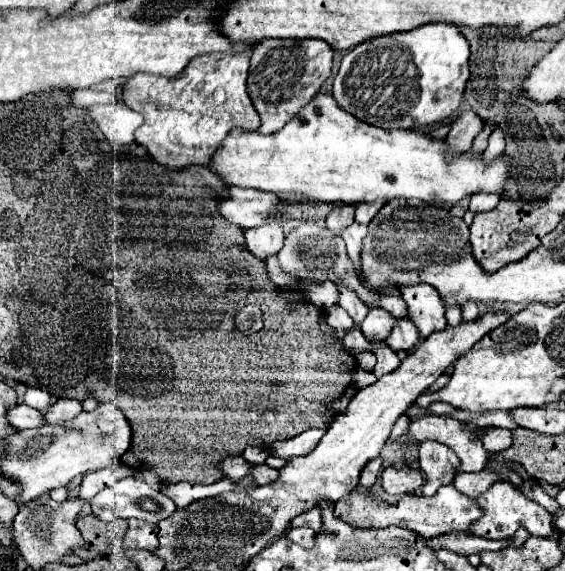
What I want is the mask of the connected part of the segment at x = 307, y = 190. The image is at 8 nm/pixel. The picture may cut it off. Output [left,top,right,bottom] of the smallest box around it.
[211,92,511,204]

